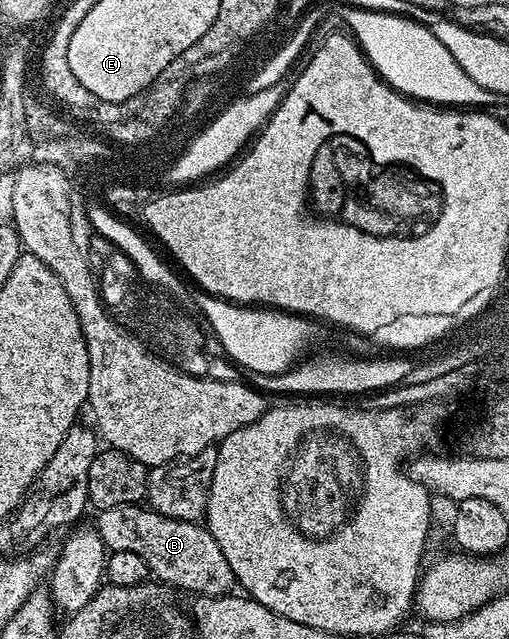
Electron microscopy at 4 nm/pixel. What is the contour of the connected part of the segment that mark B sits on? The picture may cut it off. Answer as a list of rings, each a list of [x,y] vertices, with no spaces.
[[[140,503],[101,509],[98,517],[100,518],[94,521],[94,527],[104,540],[105,550],[134,551],[134,555],[142,555],[149,574],[157,582],[173,590],[185,589],[186,592],[192,593],[191,595],[201,597],[222,597],[233,592],[234,578],[230,571],[230,563],[226,563],[226,555],[222,555],[214,535],[210,535],[210,531],[203,524],[195,521],[175,521]]]

